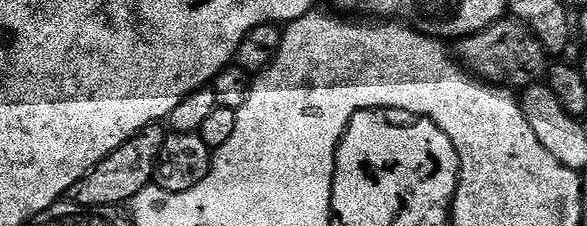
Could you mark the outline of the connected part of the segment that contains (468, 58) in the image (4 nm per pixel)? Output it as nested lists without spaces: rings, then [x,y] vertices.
[[[505,17],[478,33],[465,35],[455,44],[454,51],[459,62],[477,79],[505,89],[527,89],[547,76],[550,58],[544,43],[523,19]]]

